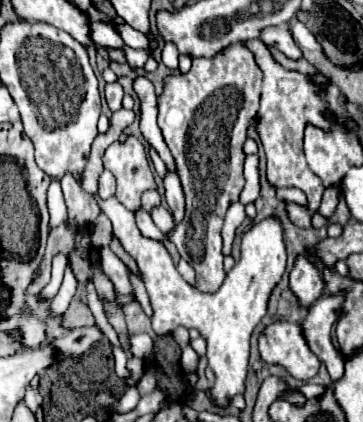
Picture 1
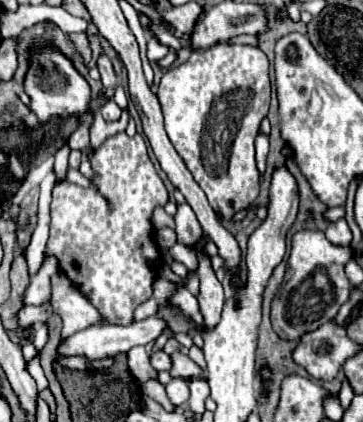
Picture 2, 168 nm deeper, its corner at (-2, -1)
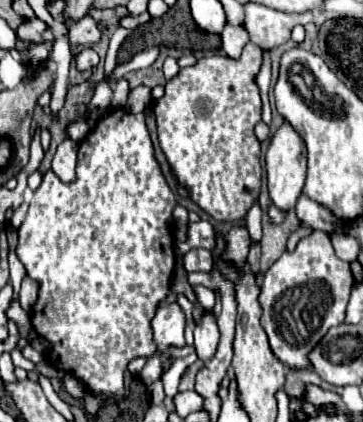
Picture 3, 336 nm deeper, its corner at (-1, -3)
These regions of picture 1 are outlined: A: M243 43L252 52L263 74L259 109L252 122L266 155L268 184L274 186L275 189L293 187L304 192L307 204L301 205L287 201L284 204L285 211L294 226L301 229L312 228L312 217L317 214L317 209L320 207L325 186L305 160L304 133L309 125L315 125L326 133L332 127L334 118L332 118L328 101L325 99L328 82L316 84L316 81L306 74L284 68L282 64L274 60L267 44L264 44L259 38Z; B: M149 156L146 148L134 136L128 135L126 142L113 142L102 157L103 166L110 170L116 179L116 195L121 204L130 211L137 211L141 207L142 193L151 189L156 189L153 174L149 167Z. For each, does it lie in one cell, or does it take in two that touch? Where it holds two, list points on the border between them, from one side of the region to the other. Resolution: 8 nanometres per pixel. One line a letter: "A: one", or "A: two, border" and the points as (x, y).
A: one
B: one

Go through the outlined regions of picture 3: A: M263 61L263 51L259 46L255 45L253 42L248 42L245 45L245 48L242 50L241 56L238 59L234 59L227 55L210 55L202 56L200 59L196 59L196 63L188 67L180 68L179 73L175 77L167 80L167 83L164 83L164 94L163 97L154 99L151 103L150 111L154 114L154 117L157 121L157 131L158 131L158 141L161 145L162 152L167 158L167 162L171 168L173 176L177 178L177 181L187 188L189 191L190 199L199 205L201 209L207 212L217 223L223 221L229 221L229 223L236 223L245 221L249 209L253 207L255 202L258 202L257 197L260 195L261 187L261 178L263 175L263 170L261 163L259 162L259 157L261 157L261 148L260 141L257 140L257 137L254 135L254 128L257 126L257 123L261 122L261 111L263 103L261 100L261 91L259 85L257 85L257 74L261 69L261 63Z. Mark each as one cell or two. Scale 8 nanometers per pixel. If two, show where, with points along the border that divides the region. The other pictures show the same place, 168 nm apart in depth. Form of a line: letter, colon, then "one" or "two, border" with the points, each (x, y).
A: one

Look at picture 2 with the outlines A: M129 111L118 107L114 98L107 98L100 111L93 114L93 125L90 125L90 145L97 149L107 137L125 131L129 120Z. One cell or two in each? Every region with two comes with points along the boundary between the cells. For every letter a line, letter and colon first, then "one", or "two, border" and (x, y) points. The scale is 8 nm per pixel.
A: two, border (123, 110), (120, 113), (120, 118), (112, 121), (106, 120), (100, 114), (100, 111)

